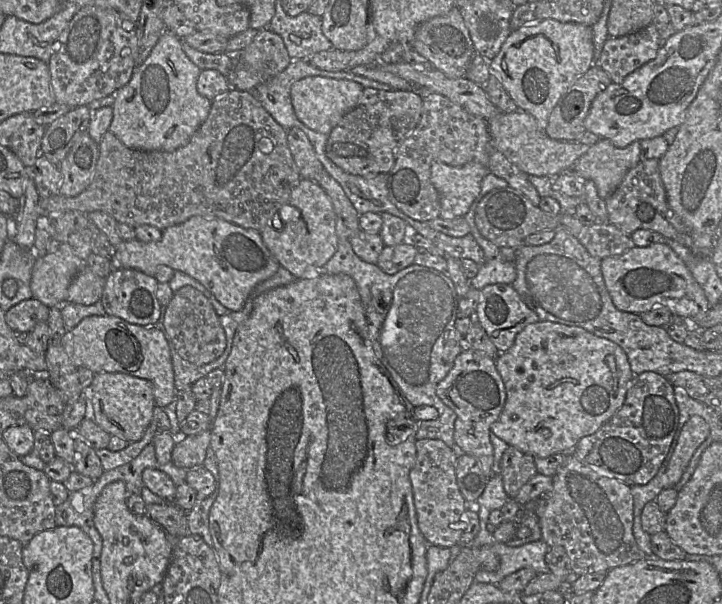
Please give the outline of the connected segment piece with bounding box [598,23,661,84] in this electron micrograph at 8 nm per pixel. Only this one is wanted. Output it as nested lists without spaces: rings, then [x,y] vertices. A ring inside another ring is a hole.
[[[652,23],[631,34],[609,37],[598,65],[609,75],[612,82],[620,84],[626,76],[657,56],[660,39],[660,30]]]

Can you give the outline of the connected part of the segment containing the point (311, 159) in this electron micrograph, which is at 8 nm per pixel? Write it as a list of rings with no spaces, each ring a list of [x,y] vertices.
[[[296,127],[287,130],[287,142],[301,177],[316,180],[325,168],[304,131]]]

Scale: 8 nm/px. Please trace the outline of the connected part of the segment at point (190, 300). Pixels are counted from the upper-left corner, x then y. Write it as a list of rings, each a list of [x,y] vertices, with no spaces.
[[[183,286],[165,307],[163,324],[180,357],[196,366],[206,365],[222,355],[226,347],[225,331],[210,301],[197,289]]]

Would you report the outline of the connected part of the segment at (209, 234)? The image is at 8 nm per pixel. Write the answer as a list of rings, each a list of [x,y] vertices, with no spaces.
[[[193,216],[181,224],[161,231],[161,239],[154,242],[142,242],[137,239],[122,240],[117,247],[114,247],[110,257],[113,268],[135,269],[154,277],[160,266],[168,266],[200,282],[229,311],[239,311],[254,287],[272,277],[280,267],[265,246],[260,232],[223,219]]]

